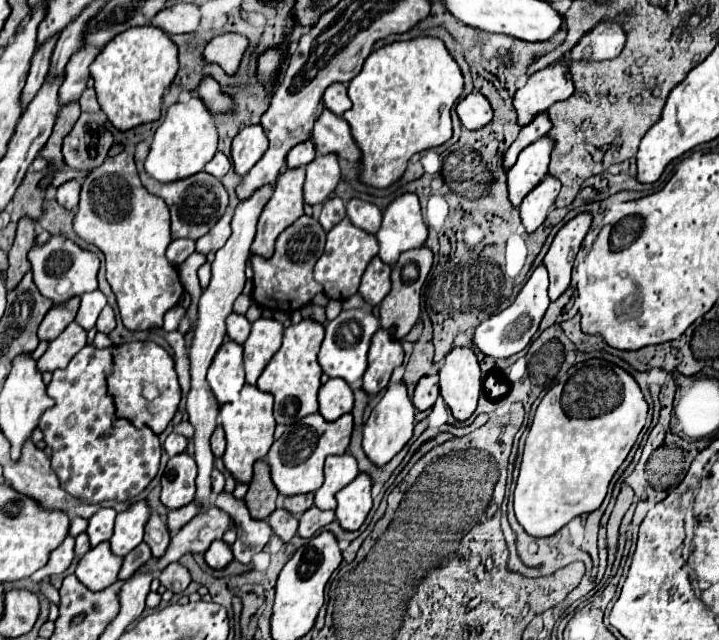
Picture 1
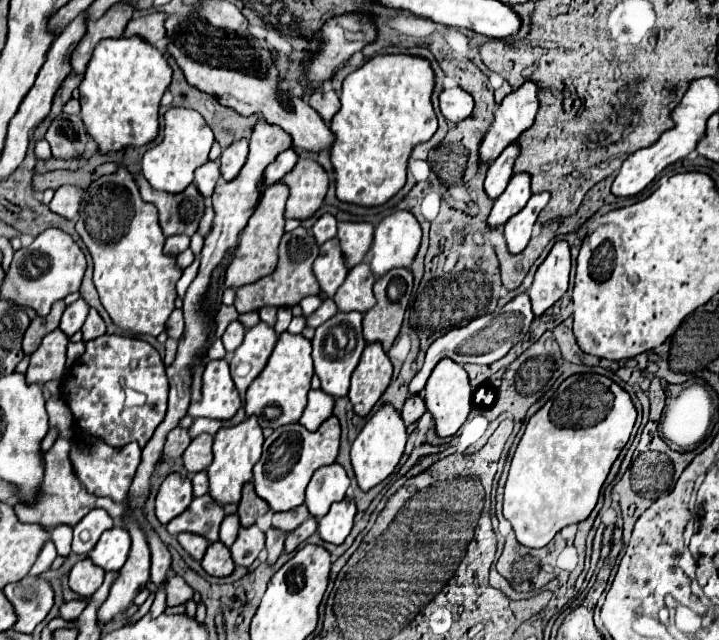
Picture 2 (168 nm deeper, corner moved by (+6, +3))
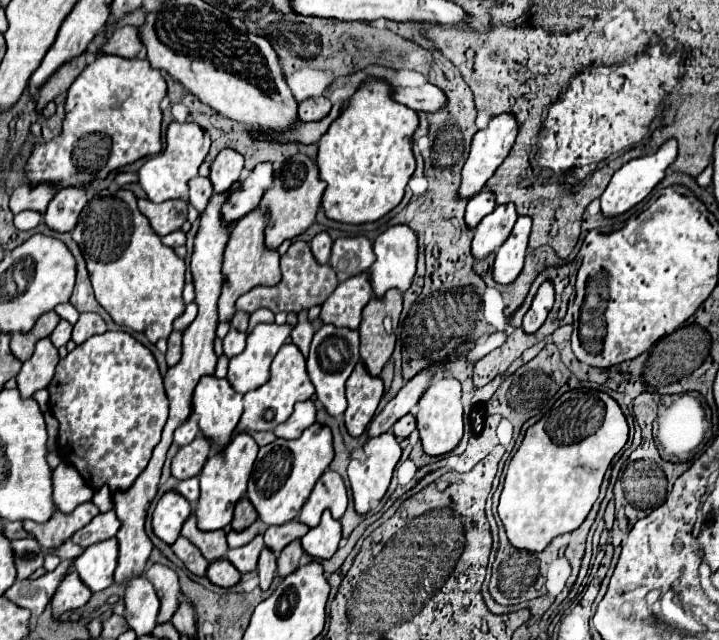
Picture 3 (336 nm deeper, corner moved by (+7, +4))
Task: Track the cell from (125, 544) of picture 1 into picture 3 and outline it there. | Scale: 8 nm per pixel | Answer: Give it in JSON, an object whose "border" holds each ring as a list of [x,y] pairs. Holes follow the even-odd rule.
{"border":[[[117,538],[97,542],[75,560],[75,570],[81,580],[91,588],[91,592],[105,590],[113,582],[113,572],[117,566]]]}

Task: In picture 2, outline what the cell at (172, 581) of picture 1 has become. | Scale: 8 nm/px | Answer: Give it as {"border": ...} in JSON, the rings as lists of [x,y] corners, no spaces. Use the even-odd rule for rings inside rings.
{"border":[[[174,575],[172,579],[166,581],[166,587],[162,587],[168,595],[168,607],[174,607],[174,605],[186,605],[186,601],[192,599],[194,591],[192,587],[178,575]]]}

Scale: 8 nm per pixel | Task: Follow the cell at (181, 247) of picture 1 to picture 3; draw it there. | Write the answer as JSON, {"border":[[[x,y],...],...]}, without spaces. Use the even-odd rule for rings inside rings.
{"border":[[[177,230],[177,232],[171,232],[167,236],[161,238],[161,242],[169,248],[177,248],[177,246],[183,246],[185,244],[185,232],[183,230]]]}

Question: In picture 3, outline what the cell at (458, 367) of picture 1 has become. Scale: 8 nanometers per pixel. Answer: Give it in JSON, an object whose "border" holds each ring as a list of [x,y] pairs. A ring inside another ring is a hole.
{"border":[[[453,376],[437,378],[425,390],[417,404],[417,428],[421,436],[423,450],[431,456],[443,456],[451,452],[463,436],[463,404],[461,404],[461,384]]]}

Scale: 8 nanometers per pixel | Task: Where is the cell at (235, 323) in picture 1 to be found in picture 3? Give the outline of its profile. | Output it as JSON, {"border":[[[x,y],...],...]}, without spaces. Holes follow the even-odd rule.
{"border":[[[231,326],[227,336],[223,338],[223,352],[225,352],[225,356],[233,358],[233,356],[241,354],[245,350],[245,338],[247,338],[247,334],[243,334],[243,332],[239,332],[239,330],[235,330]]]}

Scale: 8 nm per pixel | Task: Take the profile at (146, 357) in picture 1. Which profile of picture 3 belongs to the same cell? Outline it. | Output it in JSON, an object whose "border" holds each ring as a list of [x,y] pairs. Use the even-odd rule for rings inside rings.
{"border":[[[105,332],[101,336],[91,336],[59,362],[57,374],[47,388],[51,394],[51,412],[59,420],[57,450],[61,460],[75,466],[91,488],[109,484],[111,492],[127,490],[141,470],[145,470],[151,450],[161,438],[169,410],[163,378],[151,350],[127,332]]]}

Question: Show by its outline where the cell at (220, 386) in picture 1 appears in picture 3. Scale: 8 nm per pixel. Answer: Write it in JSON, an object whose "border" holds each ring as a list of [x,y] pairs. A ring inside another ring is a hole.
{"border":[[[215,374],[211,376],[205,376],[199,380],[197,388],[195,388],[195,394],[193,394],[193,412],[197,414],[197,420],[199,420],[199,428],[205,436],[213,438],[213,442],[223,448],[229,440],[231,440],[231,434],[241,418],[241,412],[243,412],[243,396],[239,392],[233,390],[233,386],[229,384],[227,378],[217,378]]]}

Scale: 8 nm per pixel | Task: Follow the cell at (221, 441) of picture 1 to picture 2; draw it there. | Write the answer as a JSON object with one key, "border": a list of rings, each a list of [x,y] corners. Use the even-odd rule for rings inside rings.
{"border":[[[202,433],[198,437],[192,439],[192,443],[188,445],[188,449],[182,455],[184,461],[184,469],[188,473],[198,473],[198,471],[206,471],[206,467],[210,465],[210,447],[212,447],[212,435]]]}

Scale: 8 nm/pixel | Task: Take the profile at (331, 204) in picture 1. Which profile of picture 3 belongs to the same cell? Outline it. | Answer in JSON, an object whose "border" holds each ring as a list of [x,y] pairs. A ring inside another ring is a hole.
{"border":[[[319,232],[313,240],[311,240],[311,250],[313,250],[313,256],[317,258],[319,264],[327,264],[329,262],[329,254],[331,254],[331,236],[327,232]]]}

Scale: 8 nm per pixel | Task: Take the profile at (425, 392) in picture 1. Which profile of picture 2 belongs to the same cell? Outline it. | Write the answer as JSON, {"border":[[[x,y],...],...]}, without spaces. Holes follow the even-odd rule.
{"border":[[[412,395],[412,397],[410,397],[410,399],[406,399],[406,403],[404,403],[402,419],[404,419],[404,423],[406,423],[406,425],[416,423],[416,421],[424,415],[424,411],[426,411],[426,407],[424,407],[424,403],[422,403],[420,395]]]}

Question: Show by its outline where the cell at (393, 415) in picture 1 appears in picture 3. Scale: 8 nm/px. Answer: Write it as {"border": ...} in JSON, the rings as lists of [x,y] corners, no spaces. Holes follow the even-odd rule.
{"border":[[[387,432],[387,434],[379,434],[377,438],[369,438],[363,444],[363,454],[365,456],[361,456],[361,458],[351,458],[351,462],[347,466],[347,474],[349,474],[349,482],[351,482],[351,490],[353,490],[353,500],[355,500],[355,510],[359,514],[369,512],[385,496],[385,492],[391,484],[393,468],[401,458],[401,446],[399,446],[397,438],[393,438],[393,434]]]}

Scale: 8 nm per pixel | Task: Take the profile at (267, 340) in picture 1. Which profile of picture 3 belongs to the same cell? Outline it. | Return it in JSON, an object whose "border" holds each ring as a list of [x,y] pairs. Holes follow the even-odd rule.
{"border":[[[257,324],[255,330],[247,334],[243,354],[229,360],[231,372],[227,372],[227,380],[239,394],[255,390],[269,380],[269,364],[289,338],[291,330],[289,324]]]}

